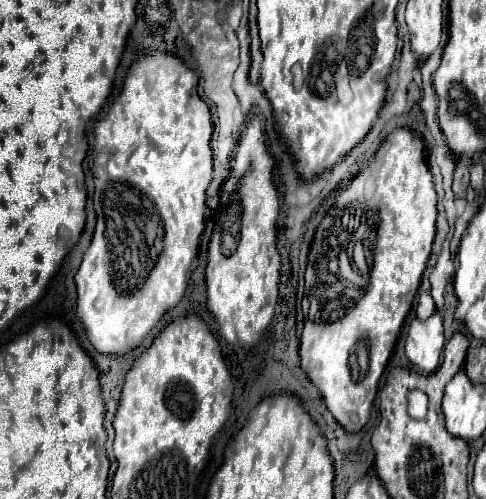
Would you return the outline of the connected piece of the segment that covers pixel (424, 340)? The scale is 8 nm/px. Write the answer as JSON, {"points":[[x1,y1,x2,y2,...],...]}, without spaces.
{"points":[[437,311,425,321,421,319,411,321,405,341,405,353,407,359,417,367,417,371,425,375,435,373,441,363,443,345,445,345,443,319]]}

